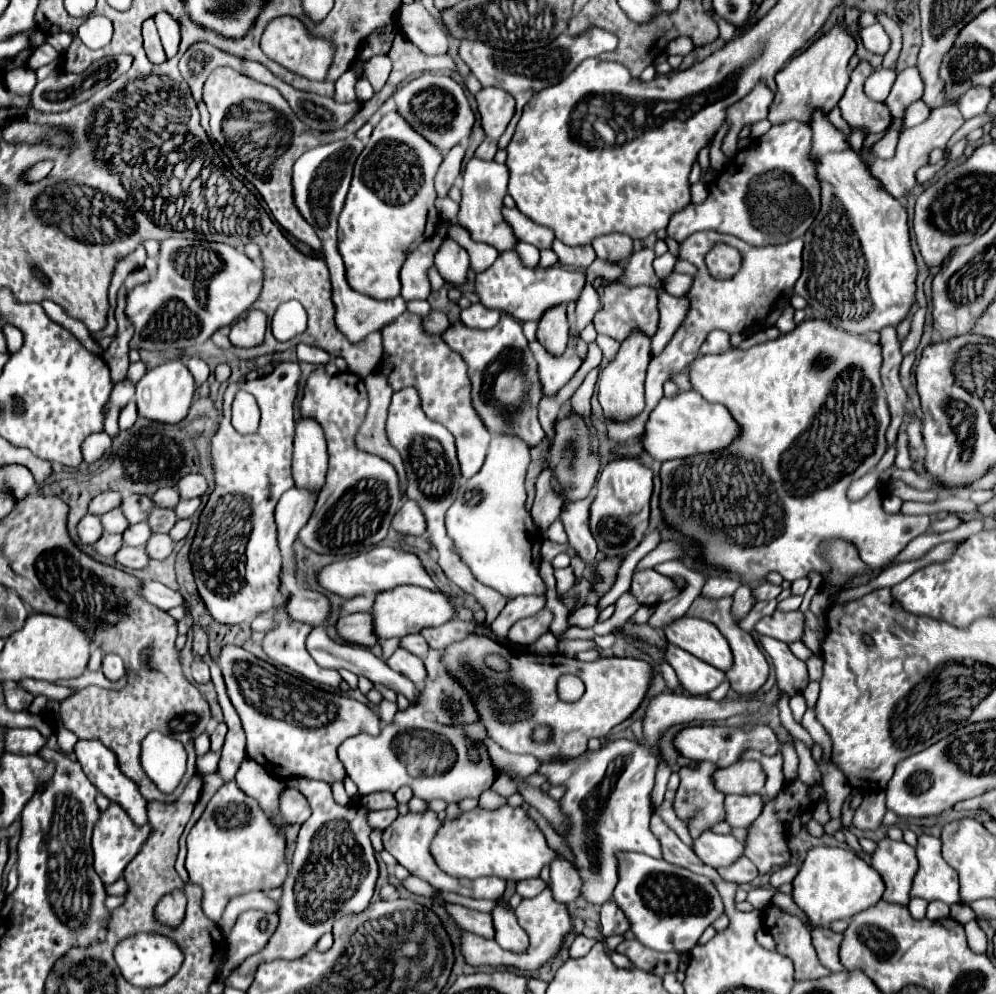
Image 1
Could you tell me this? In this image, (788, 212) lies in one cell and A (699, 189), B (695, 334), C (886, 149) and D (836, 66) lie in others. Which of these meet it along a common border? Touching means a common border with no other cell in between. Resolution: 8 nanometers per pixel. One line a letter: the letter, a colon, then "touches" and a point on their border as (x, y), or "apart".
A: touches (705, 199)
B: touches (740, 238)
C: apart
D: touches (792, 120)

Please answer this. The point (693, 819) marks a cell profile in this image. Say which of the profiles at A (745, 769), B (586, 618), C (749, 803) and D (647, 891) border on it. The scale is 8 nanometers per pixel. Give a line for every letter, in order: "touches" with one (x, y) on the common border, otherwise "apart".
A: touches (715, 785)
B: apart
C: touches (724, 807)
D: apart

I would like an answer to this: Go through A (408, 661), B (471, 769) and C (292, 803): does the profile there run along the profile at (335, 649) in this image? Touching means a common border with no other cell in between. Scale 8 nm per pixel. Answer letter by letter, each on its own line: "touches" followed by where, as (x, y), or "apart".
A: touches (402, 675)
B: touches (416, 696)
C: apart

